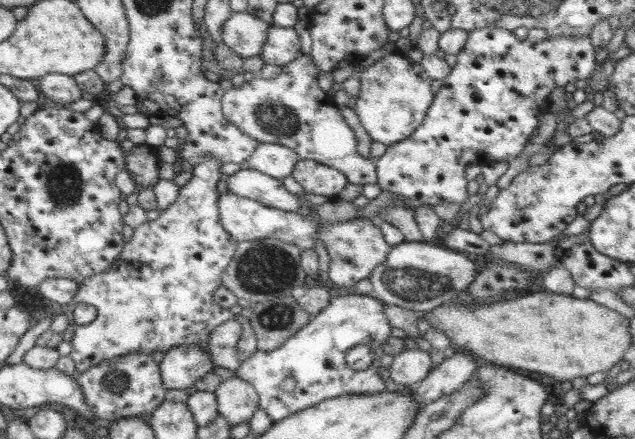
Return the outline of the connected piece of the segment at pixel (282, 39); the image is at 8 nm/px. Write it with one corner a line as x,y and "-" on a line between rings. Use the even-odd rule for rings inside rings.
271,25
266,45
260,57
264,63
283,67
302,55
299,37
293,28
277,28

